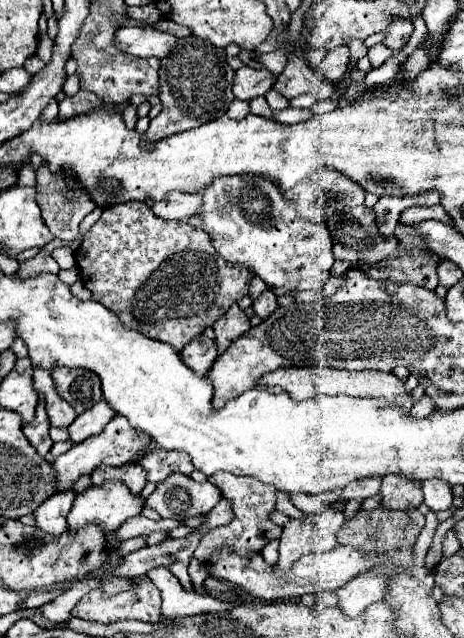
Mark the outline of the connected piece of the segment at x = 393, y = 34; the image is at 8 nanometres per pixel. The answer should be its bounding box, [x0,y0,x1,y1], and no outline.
[383,18,413,50]

